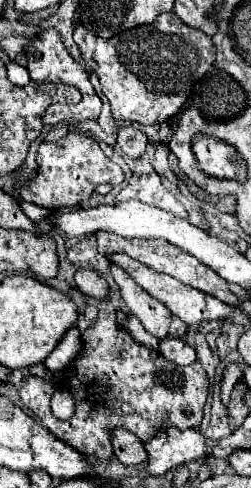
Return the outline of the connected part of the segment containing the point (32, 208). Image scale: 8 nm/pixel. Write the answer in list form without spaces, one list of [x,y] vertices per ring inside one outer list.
[[[22,200],[20,206],[24,208],[24,214],[26,214],[32,222],[46,220],[46,218],[52,214],[48,208],[44,208],[44,206],[36,206],[36,204],[30,204],[30,202],[26,202],[26,200]]]

